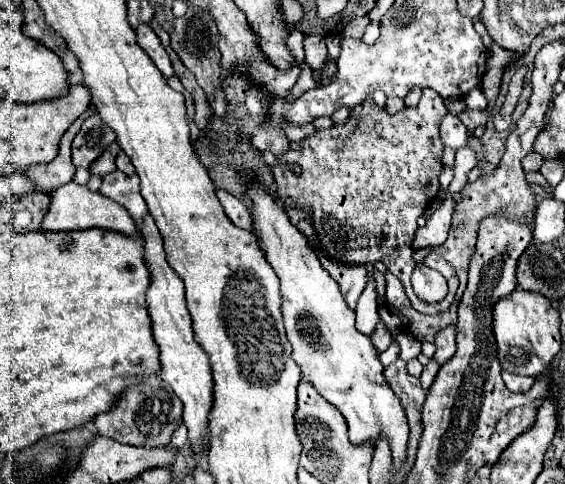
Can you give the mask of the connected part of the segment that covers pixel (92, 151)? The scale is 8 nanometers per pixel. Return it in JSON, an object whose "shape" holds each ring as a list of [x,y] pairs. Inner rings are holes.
{"shape":[[[98,113],[88,117],[72,143],[72,163],[88,169],[100,153],[116,141],[116,133],[100,119]]]}

